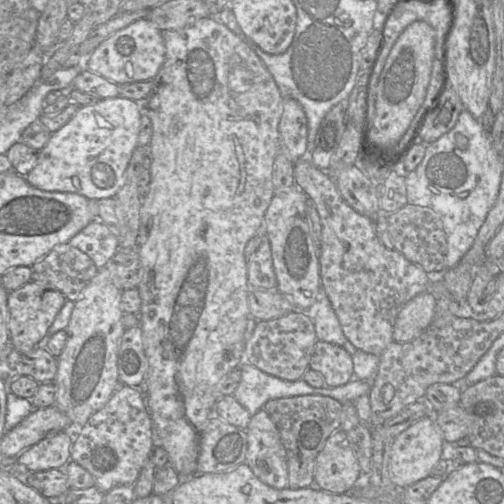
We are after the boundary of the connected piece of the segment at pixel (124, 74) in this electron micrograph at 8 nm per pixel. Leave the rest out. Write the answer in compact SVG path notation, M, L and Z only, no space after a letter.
M140 19L103 41L91 55L85 55L85 69L120 85L152 80L165 61L162 31L150 20Z

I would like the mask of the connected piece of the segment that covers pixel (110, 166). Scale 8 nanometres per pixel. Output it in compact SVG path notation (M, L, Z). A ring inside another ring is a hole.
M121 96L99 99L93 105L80 106L75 115L59 130L52 132L47 144L38 151L34 168L25 176L28 183L48 192L69 192L90 200L113 198L123 187L125 171L138 146L141 114L136 101Z

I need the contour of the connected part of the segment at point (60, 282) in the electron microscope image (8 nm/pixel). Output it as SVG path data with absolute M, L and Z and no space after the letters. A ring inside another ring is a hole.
M68 243L57 245L30 268L31 281L51 285L72 302L79 299L98 271L87 254Z

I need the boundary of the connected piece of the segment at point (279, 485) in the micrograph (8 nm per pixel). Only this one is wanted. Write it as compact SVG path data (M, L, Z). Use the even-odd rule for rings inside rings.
M259 410L247 426L245 463L263 483L275 489L289 488L288 466L279 431L269 414Z

